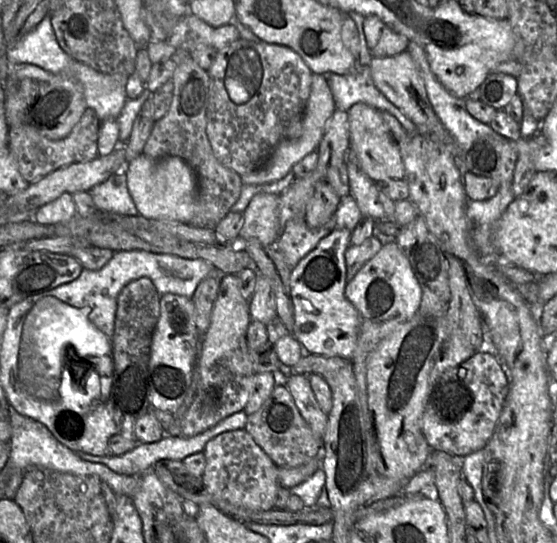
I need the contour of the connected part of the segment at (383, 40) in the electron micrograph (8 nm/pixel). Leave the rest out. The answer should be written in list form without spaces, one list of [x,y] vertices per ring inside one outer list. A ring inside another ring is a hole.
[[[364,16],[363,28],[368,50],[373,57],[394,56],[408,48],[408,38],[392,30],[377,16]]]

